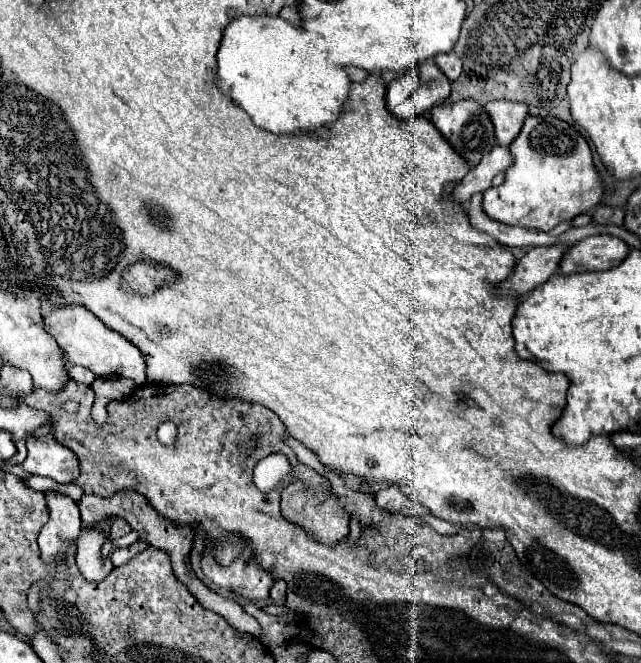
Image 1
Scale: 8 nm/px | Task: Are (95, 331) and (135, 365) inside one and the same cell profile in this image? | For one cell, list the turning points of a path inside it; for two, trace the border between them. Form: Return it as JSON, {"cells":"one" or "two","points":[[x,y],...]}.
{"cells":"one","points":[[121,347]]}

